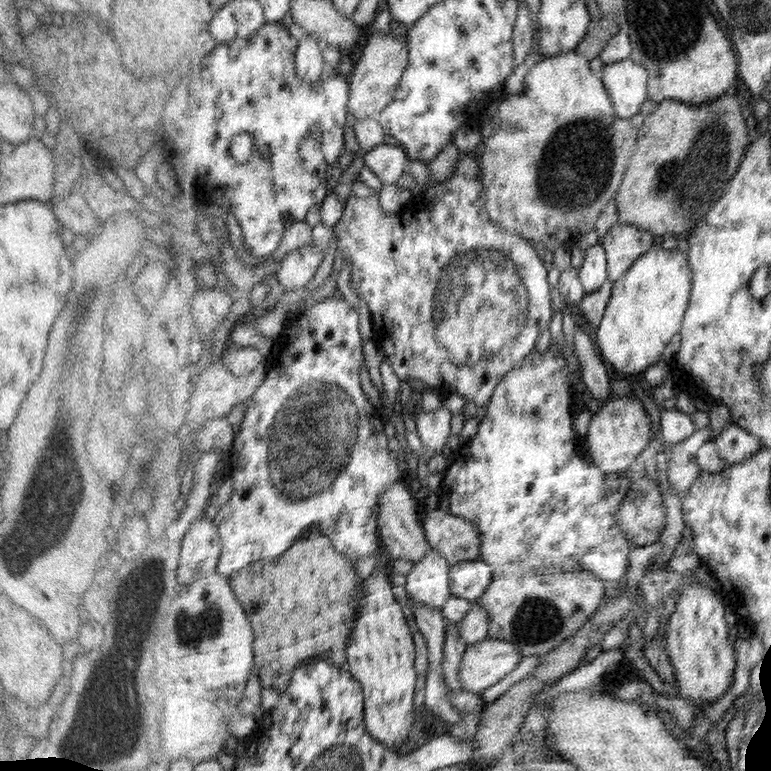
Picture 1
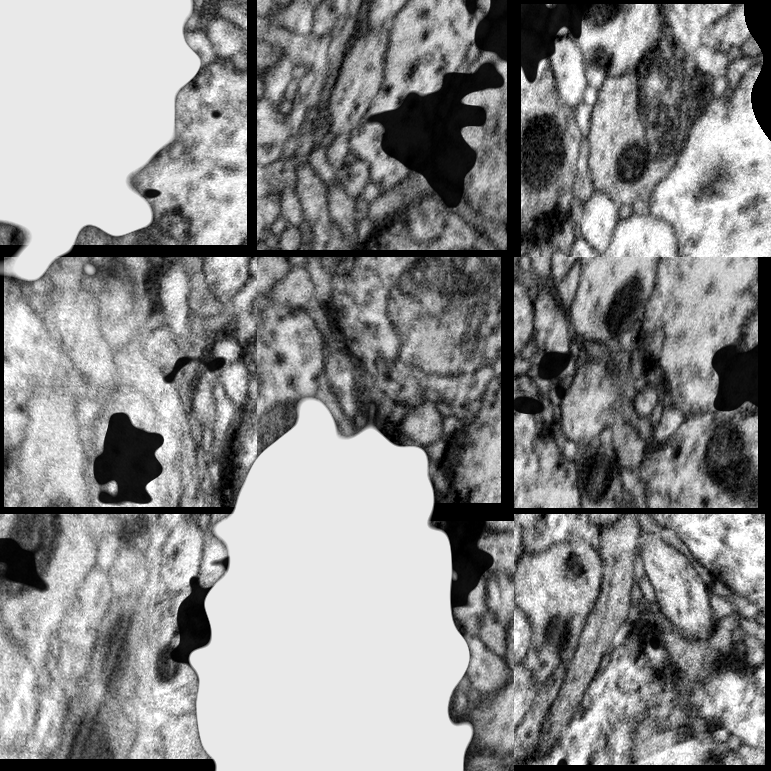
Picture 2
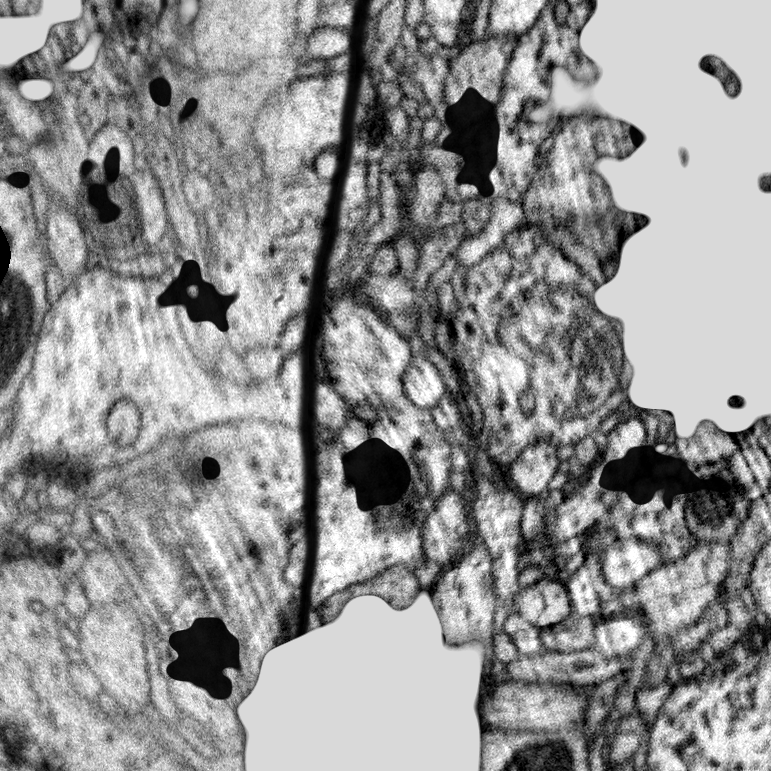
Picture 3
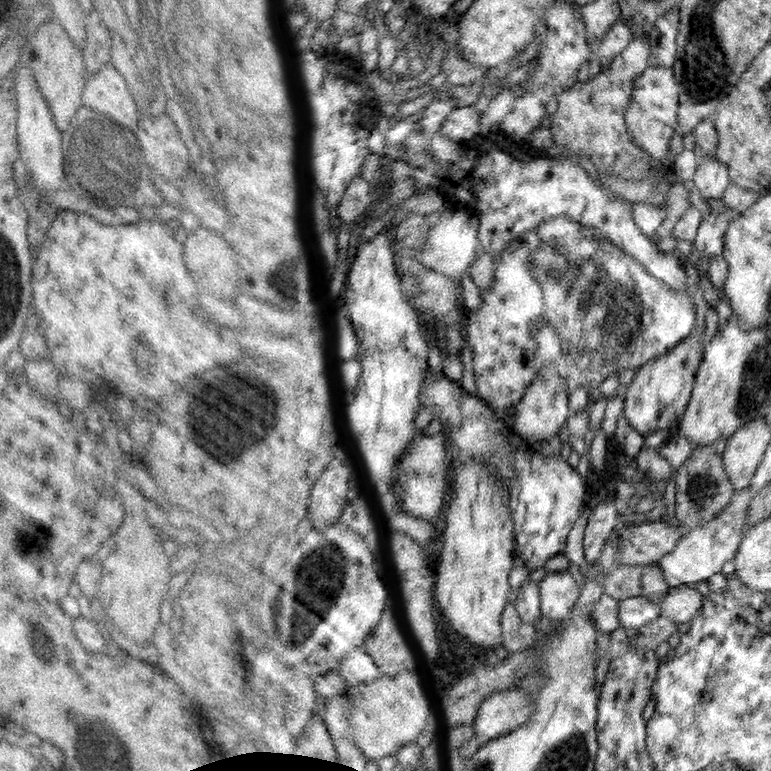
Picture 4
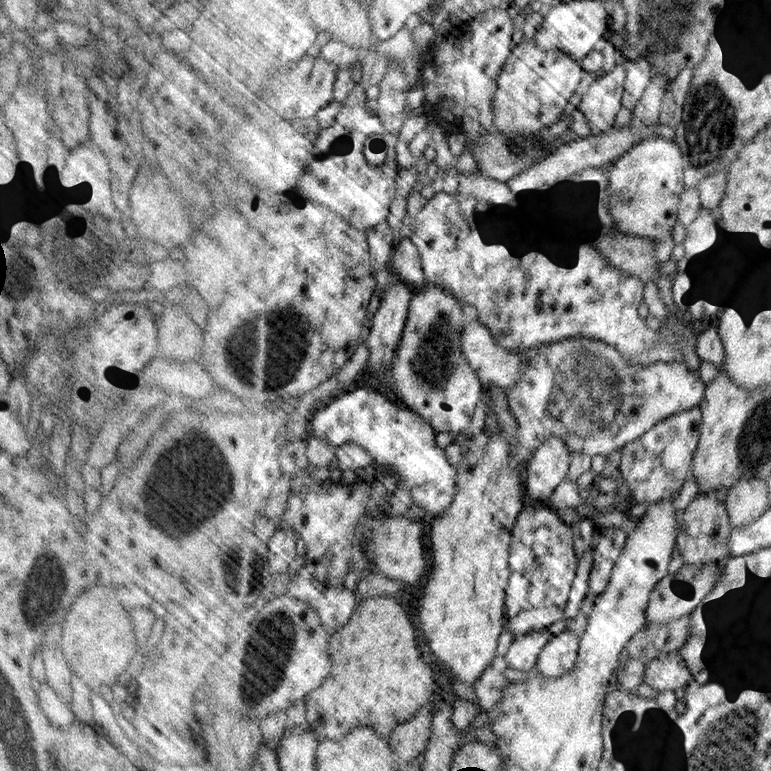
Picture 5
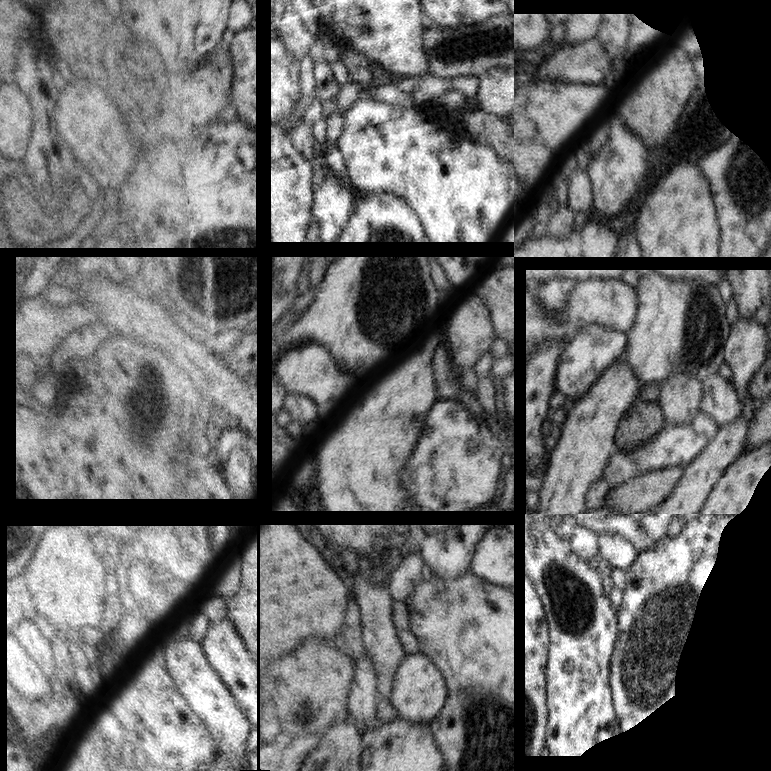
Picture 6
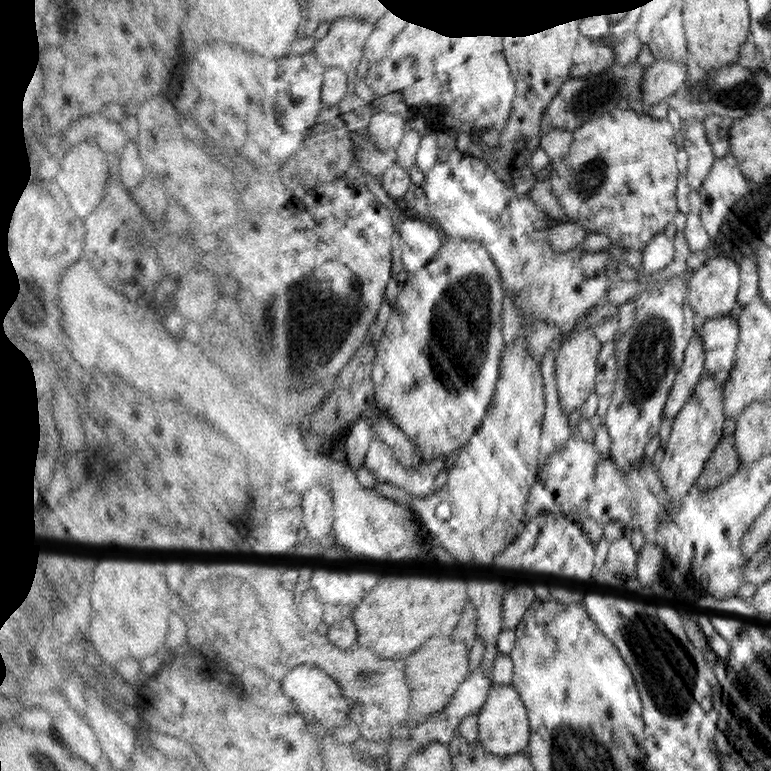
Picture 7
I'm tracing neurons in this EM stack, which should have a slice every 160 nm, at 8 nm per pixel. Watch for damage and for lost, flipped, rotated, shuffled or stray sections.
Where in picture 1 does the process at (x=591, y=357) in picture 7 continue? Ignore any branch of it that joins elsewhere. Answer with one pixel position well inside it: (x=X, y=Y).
(x=434, y=430)

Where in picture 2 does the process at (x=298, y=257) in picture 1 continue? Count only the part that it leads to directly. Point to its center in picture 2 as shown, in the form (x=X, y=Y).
(x=273, y=267)

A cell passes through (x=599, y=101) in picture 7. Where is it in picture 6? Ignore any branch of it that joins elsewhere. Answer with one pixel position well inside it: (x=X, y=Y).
(x=468, y=50)

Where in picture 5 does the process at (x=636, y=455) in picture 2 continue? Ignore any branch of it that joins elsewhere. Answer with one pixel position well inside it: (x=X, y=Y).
(x=748, y=500)

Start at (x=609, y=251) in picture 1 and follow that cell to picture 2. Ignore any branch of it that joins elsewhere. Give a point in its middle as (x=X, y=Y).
(x=601, y=217)

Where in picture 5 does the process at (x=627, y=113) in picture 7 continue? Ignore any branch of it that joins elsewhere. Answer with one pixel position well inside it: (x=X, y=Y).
(x=646, y=186)

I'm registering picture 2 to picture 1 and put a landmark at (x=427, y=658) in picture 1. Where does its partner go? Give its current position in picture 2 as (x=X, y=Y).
(x=469, y=705)

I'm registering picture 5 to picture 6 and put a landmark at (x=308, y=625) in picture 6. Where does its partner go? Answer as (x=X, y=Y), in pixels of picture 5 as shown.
(x=382, y=698)

